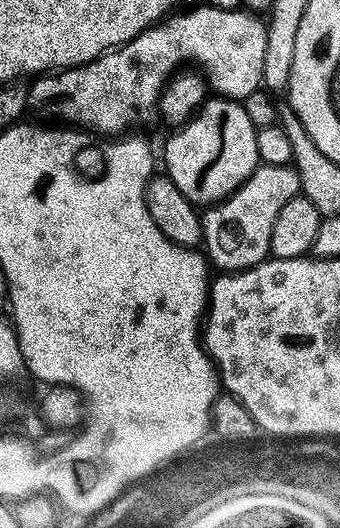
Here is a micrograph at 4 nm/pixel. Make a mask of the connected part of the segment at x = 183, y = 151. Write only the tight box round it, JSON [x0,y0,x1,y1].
[166,96,260,207]

